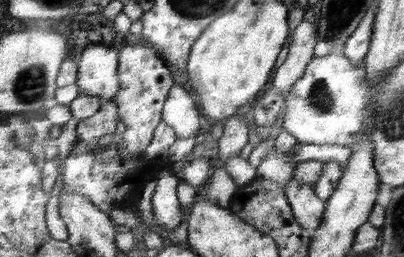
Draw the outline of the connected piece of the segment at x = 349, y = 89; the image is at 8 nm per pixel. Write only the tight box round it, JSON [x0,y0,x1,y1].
[284,53,374,146]

